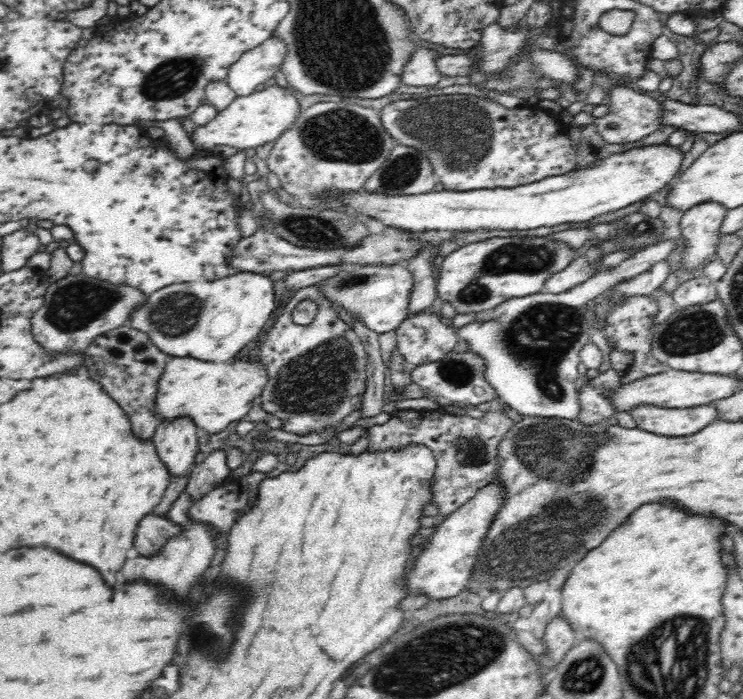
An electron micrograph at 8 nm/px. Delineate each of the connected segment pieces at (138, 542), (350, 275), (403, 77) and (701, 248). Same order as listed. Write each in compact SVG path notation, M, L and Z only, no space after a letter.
M152 512L138 522L138 532L136 532L133 546L140 556L154 556L162 550L162 546L170 538L178 536L180 532L182 532L180 525L168 521L164 516L154 515Z
M402 264L348 265L334 276L321 280L317 287L334 308L344 308L370 330L382 334L397 330L400 323L409 317L408 305L413 276Z
M418 47L399 76L401 84L422 88L438 84L440 77L443 76L436 66L439 56L433 49Z
M702 202L686 210L680 223L685 249L680 250L683 259L679 258L675 266L689 272L717 258L718 228L726 215L727 208L716 202Z

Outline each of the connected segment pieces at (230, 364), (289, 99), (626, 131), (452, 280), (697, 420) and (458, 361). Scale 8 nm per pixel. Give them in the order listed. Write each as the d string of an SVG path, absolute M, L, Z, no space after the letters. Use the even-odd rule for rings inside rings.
M189 356L172 357L158 382L155 414L160 421L167 422L180 416L189 416L200 432L216 435L228 425L241 421L250 412L254 400L260 398L267 383L268 370L260 360L246 357L234 361L233 357L220 363L212 363Z
M270 82L250 95L237 96L230 106L218 111L206 124L195 125L191 141L197 150L211 152L216 146L228 146L250 151L250 148L276 140L296 122L301 112L295 92Z
M617 82L615 87L607 91L609 96L608 113L602 117L594 117L587 109L574 115L571 126L581 126L595 124L596 130L607 144L622 144L624 142L636 142L644 136L652 134L658 128L661 128L661 102L647 96L644 93L638 93L630 87L623 86Z
M494 237L484 241L466 244L445 256L436 268L437 297L450 302L458 314L483 312L496 308L509 298L528 296L544 291L547 278L564 270L570 263L576 249L566 247L558 241L548 241L545 237Z
M712 404L693 408L660 408L641 405L631 411L637 428L666 437L696 435L716 420L718 409Z
M453 350L436 362L419 365L412 372L412 383L417 384L426 393L428 400L437 402L443 409L452 404L452 406L475 406L498 398L496 391L486 383L486 363L481 356L475 352L465 351L456 353Z

